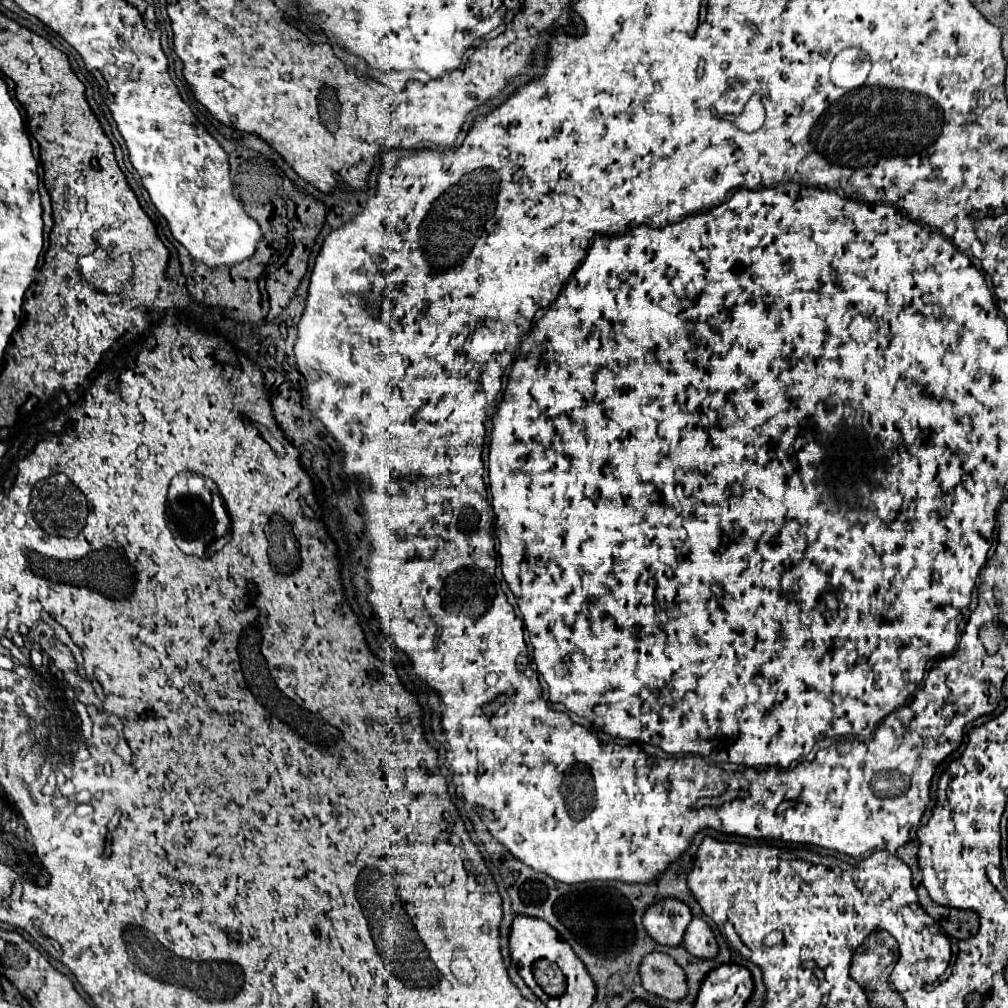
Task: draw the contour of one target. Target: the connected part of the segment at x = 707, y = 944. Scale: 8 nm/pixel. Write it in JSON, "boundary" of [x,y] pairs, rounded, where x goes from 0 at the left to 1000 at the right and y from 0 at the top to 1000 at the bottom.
{"boundary":[[[688,911],[685,915],[681,929],[679,929],[679,940],[692,950],[694,948],[696,950],[710,950],[710,946],[712,946],[712,935],[708,931],[708,925],[694,911]]]}

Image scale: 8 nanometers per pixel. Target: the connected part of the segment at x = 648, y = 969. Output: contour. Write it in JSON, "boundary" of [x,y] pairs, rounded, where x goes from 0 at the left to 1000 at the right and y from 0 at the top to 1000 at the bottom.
{"boundary":[[[643,946],[635,956],[635,970],[639,982],[649,988],[673,994],[683,986],[681,964],[663,946]]]}

